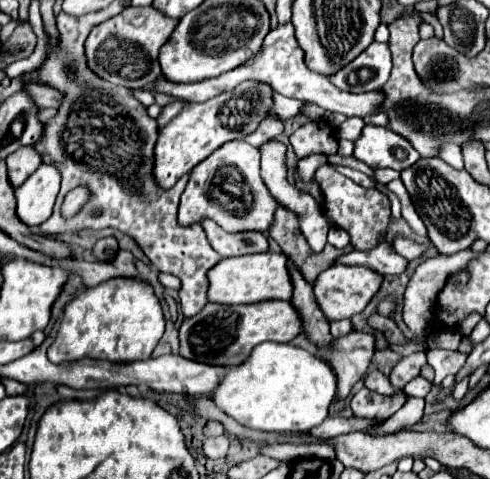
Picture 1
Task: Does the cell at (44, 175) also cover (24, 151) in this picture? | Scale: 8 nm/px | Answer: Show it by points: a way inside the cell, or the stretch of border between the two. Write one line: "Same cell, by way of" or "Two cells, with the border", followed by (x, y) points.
Two cells, with the border (16, 189), (25, 183), (25, 180), (37, 170), (42, 162)

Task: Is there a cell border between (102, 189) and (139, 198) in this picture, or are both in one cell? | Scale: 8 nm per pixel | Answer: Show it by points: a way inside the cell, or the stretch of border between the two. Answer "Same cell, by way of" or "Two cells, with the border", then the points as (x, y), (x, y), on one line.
Same cell, by way of (121, 196)

